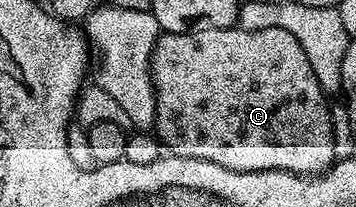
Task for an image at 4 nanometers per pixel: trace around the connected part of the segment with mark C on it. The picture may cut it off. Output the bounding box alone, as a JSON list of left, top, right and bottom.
[151,26,337,176]

